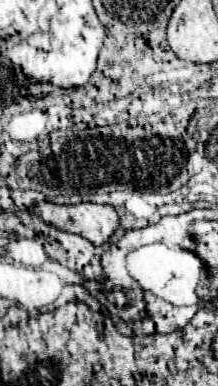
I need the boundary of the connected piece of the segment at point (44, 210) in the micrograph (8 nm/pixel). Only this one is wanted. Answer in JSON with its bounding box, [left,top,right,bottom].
[34,201,118,245]

